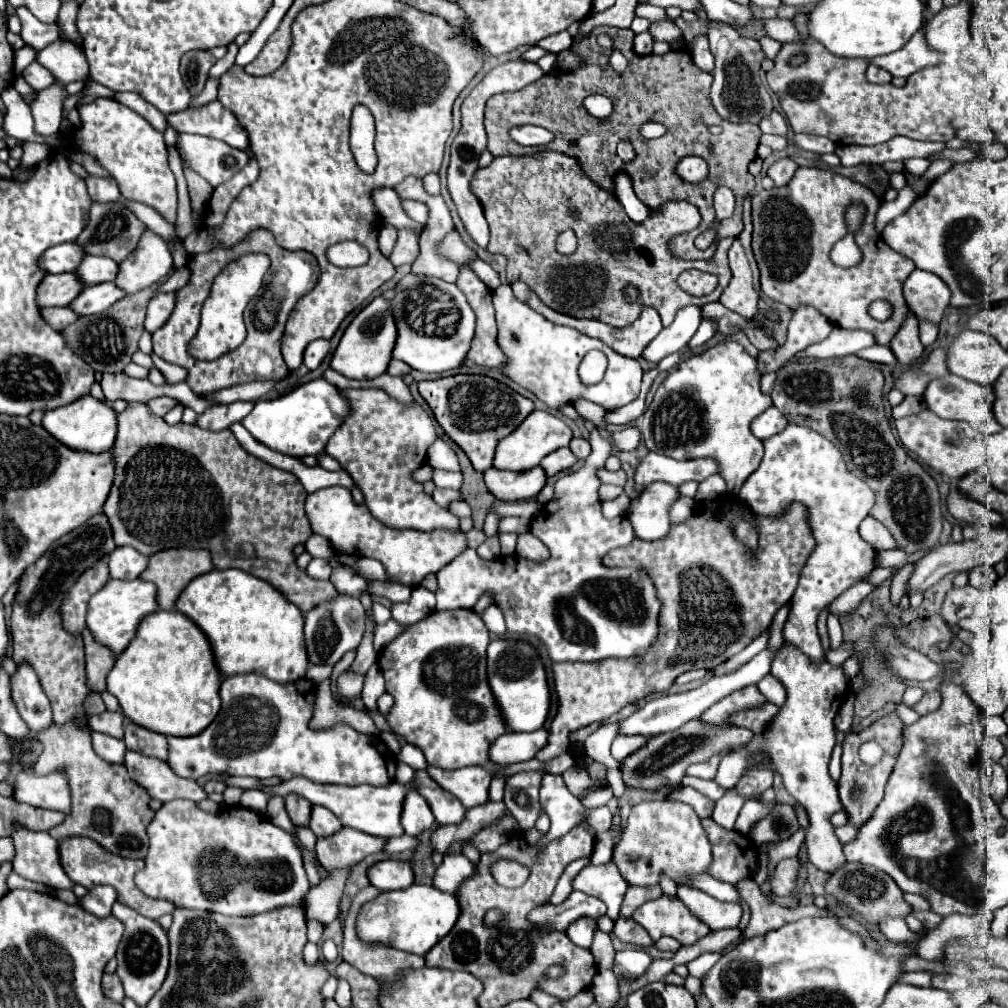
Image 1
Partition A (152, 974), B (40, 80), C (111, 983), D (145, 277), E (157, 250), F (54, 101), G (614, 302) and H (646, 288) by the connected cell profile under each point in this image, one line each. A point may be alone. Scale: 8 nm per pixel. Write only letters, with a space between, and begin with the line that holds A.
A
B
C
D E
F
G H

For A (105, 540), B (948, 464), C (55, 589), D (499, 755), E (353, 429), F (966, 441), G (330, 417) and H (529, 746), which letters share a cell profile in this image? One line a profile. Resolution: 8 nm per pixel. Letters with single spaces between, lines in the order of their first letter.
A C
B F
D H
E
G

